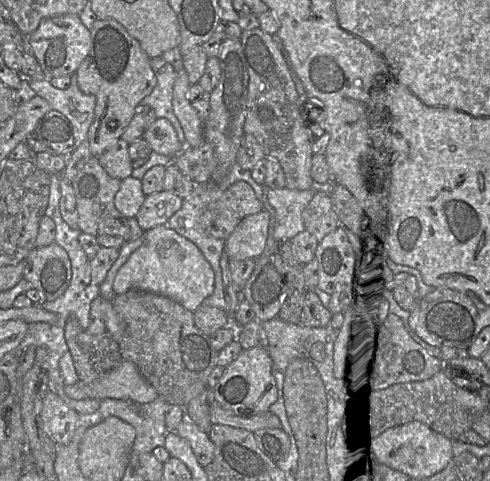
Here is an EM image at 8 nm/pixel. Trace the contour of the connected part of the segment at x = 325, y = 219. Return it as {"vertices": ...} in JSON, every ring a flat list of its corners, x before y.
{"vertices":[[316,192,302,213,306,230,320,242,341,225,329,195]]}

